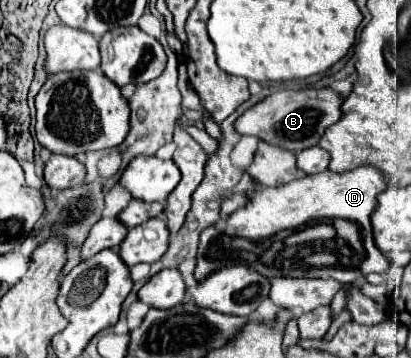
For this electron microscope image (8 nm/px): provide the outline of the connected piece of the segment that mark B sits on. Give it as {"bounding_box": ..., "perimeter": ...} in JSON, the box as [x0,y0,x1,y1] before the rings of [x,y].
{"bounding_box":[235,87,343,153],"perimeter":[[[329,87],[319,91],[317,89],[277,91],[265,97],[261,103],[251,107],[249,111],[245,111],[235,123],[235,129],[241,135],[255,135],[263,141],[271,141],[273,145],[299,153],[303,149],[315,147],[319,139],[323,137],[325,129],[343,117],[341,103],[343,103],[341,95]]]}

